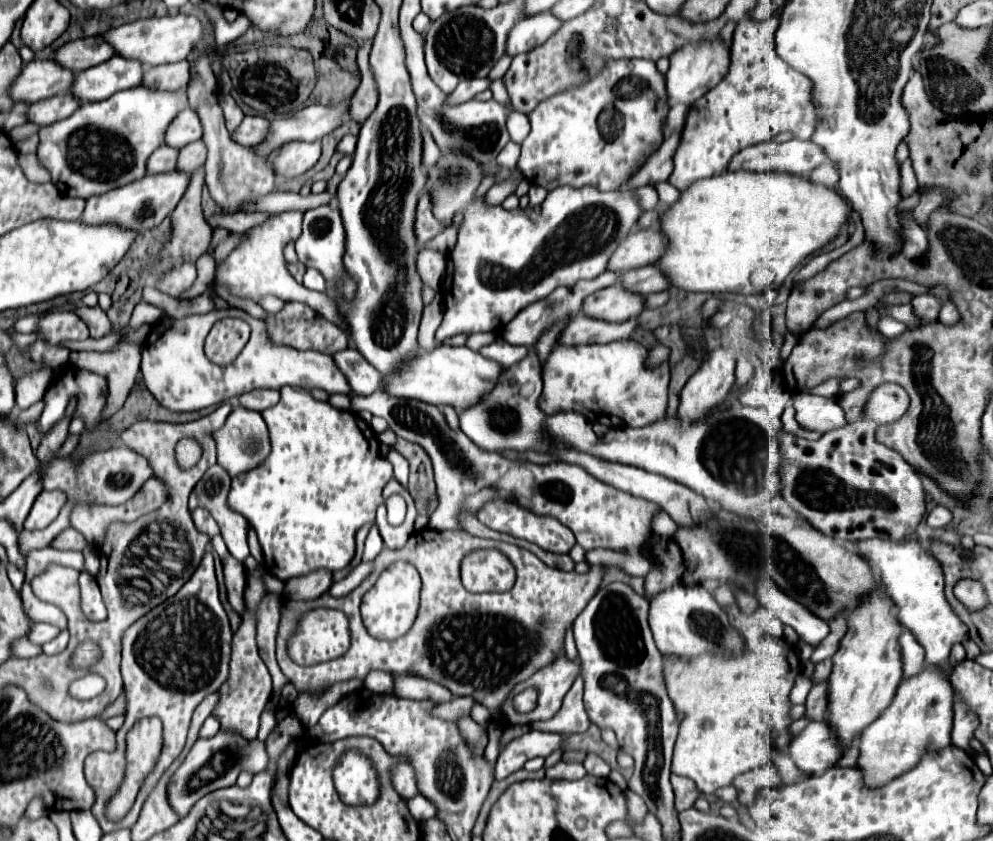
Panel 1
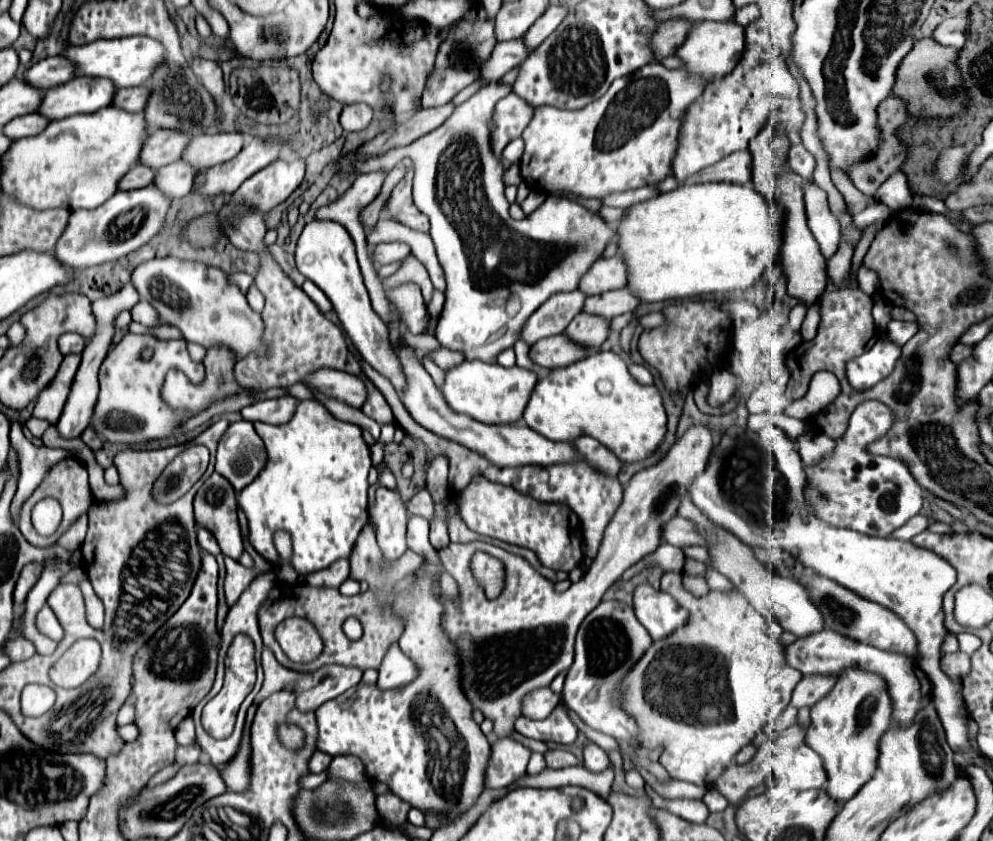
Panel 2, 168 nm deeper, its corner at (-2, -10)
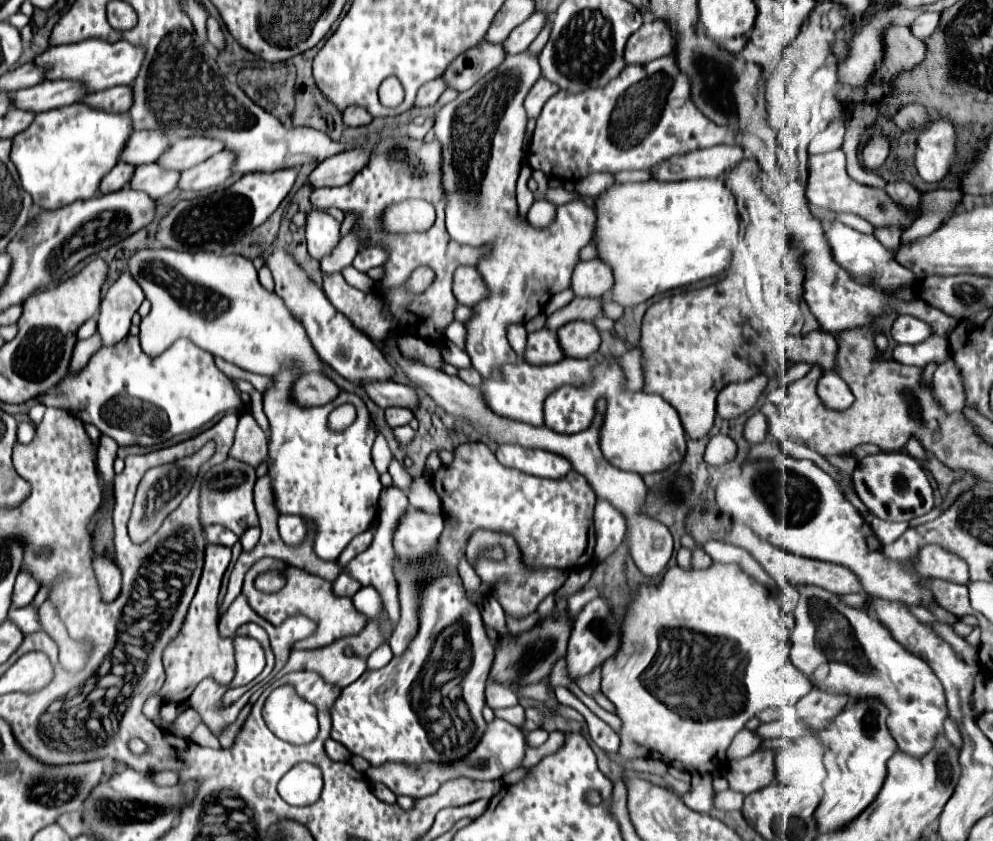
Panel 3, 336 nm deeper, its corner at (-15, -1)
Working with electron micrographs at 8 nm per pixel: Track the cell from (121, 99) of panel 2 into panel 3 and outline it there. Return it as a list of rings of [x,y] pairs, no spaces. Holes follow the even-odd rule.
[[[120,85],[120,87],[96,91],[88,95],[84,103],[92,103],[92,107],[104,107],[104,111],[130,111],[134,103],[134,93],[130,85]]]

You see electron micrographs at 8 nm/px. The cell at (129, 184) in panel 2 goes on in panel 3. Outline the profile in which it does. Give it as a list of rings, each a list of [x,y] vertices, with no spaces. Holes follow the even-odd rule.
[[[120,161],[112,173],[108,173],[108,177],[104,177],[104,183],[100,183],[100,189],[102,193],[112,193],[112,191],[120,191],[122,187],[126,187],[134,175],[136,167],[130,165],[130,163],[124,163]]]

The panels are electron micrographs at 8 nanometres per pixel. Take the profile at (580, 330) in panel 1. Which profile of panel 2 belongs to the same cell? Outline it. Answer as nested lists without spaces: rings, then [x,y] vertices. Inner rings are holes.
[[[557,334],[537,340],[529,348],[529,356],[535,366],[551,370],[551,368],[563,368],[567,364],[573,364],[575,360],[585,358],[587,350],[579,344],[573,344],[565,334]]]

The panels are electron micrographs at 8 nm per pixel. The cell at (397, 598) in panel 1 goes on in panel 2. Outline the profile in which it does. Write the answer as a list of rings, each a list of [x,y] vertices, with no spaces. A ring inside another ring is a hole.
[[[419,572],[407,590],[397,594],[393,614],[403,622],[399,648],[415,662],[419,676],[407,684],[407,688],[395,688],[391,692],[379,690],[377,684],[359,682],[355,688],[343,692],[343,696],[321,704],[315,710],[319,726],[317,748],[331,756],[357,756],[367,768],[369,780],[387,784],[397,796],[421,812],[447,812],[455,818],[463,814],[485,790],[489,742],[481,728],[473,722],[471,702],[463,696],[463,688],[459,688],[459,660],[455,660],[455,644],[451,644],[451,640],[447,640],[441,632],[443,604],[435,592],[431,592],[431,580],[427,580],[423,572]]]

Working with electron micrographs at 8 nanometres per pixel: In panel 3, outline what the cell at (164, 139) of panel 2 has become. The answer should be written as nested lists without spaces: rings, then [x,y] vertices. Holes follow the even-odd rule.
[[[134,131],[120,161],[132,165],[156,163],[166,153],[168,147],[170,147],[170,139],[164,131]]]

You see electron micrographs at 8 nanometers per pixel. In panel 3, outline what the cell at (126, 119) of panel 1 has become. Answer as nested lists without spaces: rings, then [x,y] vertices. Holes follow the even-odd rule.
[[[74,103],[56,111],[38,113],[34,123],[12,139],[12,163],[20,173],[20,183],[40,209],[60,209],[78,199],[100,195],[100,181],[120,161],[130,135],[134,133],[128,113],[108,113]]]

